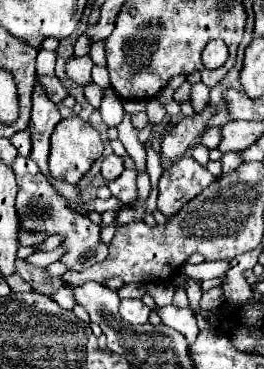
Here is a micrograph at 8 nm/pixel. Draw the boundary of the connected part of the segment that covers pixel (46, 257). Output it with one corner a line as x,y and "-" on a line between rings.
58,246
52,251
40,251
28,256
25,260
28,263
35,266
46,268
50,264
56,262
65,253
65,249
62,246

